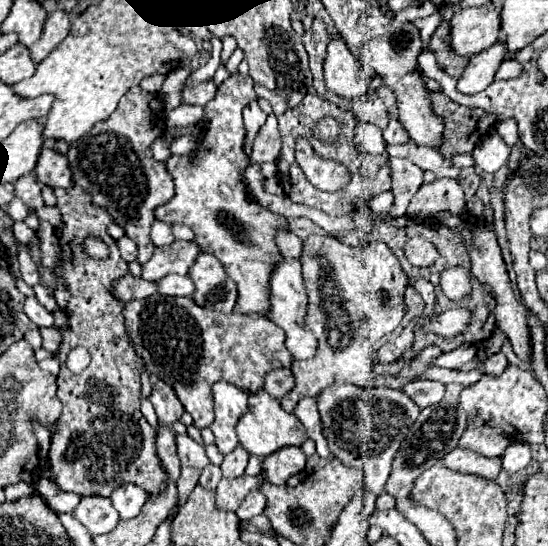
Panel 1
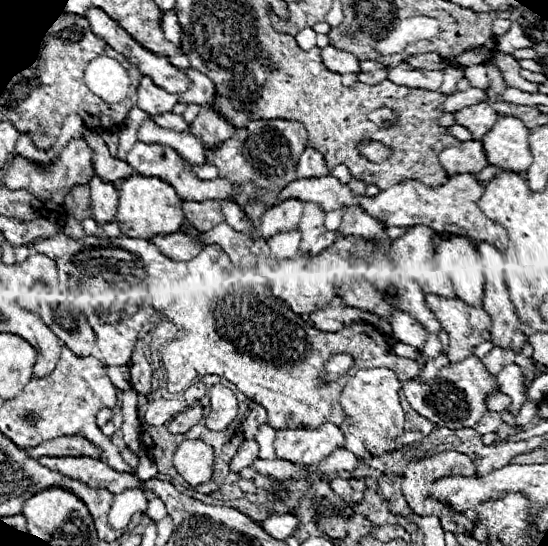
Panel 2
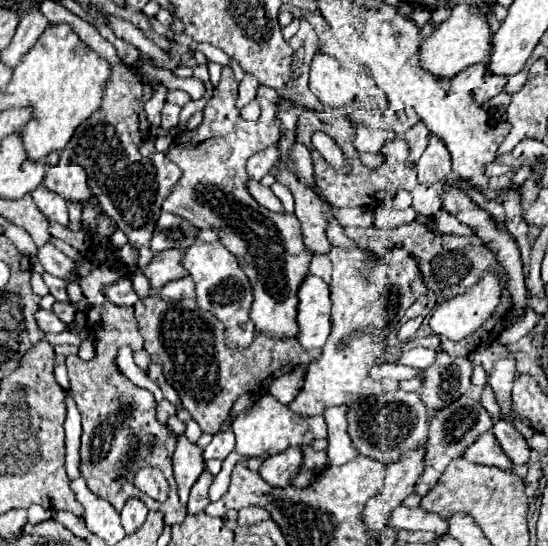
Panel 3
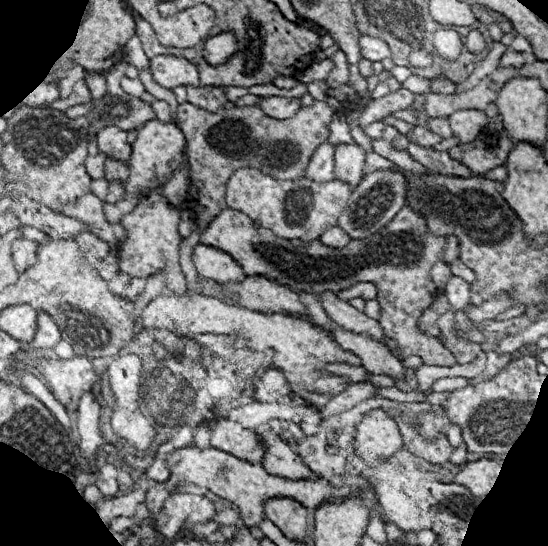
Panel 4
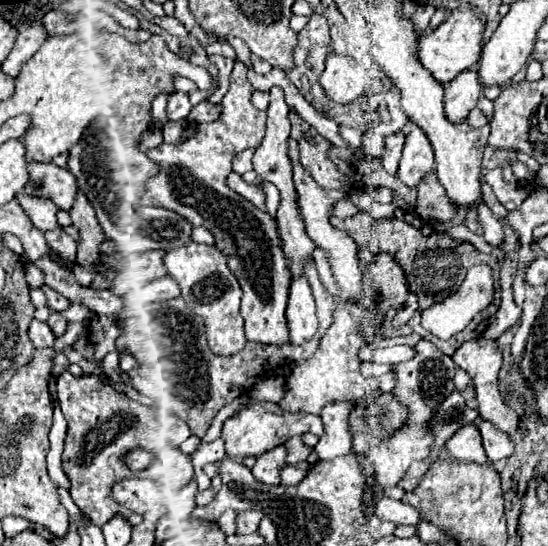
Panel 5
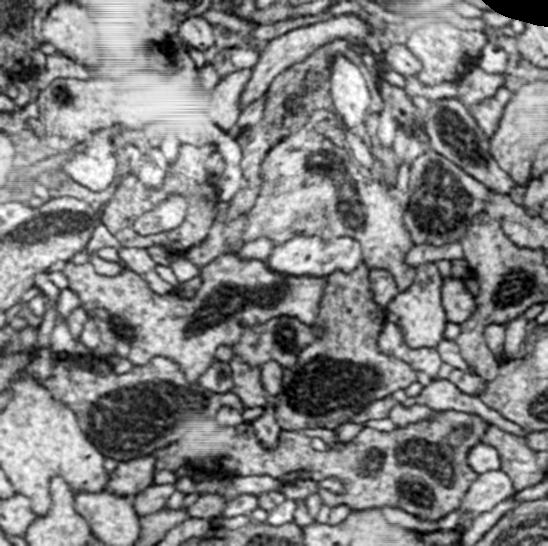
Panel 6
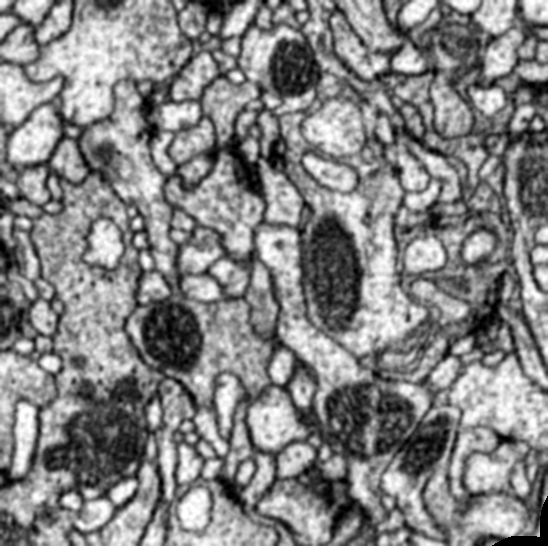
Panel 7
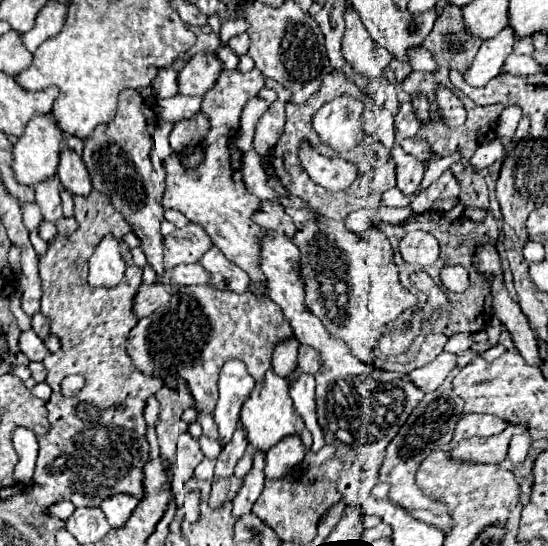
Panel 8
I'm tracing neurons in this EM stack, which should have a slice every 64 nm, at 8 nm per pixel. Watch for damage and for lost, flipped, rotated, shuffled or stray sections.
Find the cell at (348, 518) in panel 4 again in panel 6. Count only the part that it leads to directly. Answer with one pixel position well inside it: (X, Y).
(70, 26)

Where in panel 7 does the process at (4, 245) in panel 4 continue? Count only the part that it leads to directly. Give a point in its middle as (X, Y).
(496, 515)

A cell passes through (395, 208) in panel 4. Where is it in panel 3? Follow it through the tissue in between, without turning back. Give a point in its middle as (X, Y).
(170, 232)

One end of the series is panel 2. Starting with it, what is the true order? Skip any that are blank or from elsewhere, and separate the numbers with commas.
2, 7, 8, 1, 6, 3, 5, 4

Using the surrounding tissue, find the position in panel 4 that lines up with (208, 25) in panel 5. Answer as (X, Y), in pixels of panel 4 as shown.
(505, 368)

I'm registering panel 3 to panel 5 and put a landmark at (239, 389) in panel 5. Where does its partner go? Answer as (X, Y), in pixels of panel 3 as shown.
(247, 391)

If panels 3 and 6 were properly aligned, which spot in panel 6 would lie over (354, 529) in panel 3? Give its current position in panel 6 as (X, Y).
(529, 251)

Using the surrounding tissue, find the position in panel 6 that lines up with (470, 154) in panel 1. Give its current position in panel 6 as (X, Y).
(191, 60)

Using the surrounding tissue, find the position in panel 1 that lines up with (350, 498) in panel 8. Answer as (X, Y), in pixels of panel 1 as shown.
(354, 506)

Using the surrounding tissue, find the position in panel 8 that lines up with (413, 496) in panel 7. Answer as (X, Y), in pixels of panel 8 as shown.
(402, 482)

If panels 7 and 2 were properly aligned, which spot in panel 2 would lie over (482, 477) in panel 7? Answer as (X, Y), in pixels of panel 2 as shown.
(9, 345)

